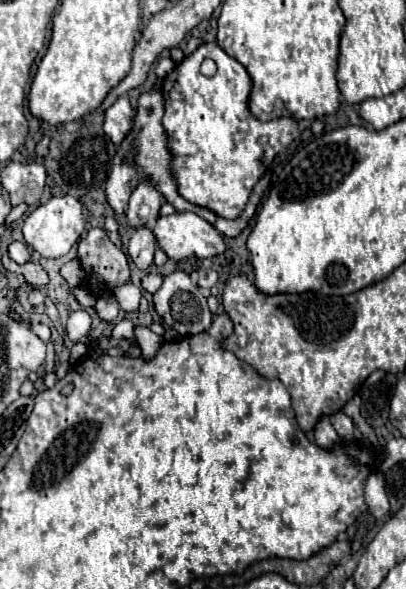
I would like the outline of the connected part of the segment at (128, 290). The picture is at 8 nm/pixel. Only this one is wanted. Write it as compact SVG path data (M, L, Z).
M133 283L121 285L113 291L113 295L115 295L115 299L123 311L127 311L127 313L137 311L139 301L141 301L141 289L137 285L133 285Z

